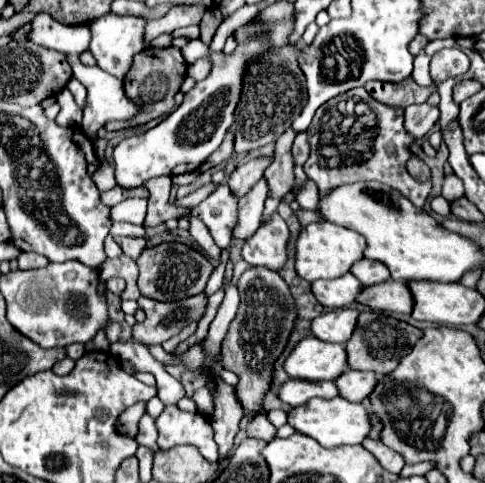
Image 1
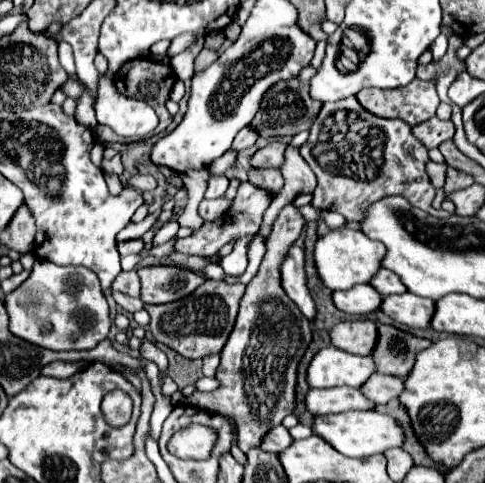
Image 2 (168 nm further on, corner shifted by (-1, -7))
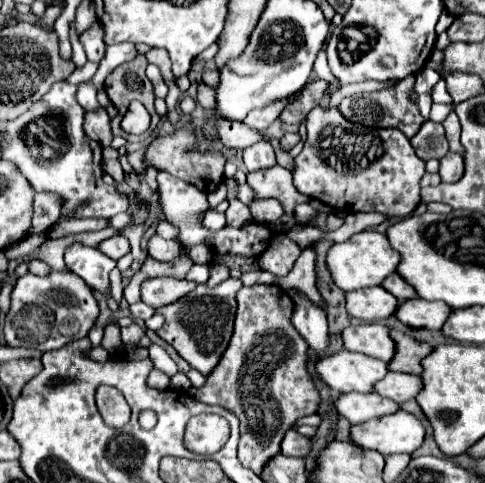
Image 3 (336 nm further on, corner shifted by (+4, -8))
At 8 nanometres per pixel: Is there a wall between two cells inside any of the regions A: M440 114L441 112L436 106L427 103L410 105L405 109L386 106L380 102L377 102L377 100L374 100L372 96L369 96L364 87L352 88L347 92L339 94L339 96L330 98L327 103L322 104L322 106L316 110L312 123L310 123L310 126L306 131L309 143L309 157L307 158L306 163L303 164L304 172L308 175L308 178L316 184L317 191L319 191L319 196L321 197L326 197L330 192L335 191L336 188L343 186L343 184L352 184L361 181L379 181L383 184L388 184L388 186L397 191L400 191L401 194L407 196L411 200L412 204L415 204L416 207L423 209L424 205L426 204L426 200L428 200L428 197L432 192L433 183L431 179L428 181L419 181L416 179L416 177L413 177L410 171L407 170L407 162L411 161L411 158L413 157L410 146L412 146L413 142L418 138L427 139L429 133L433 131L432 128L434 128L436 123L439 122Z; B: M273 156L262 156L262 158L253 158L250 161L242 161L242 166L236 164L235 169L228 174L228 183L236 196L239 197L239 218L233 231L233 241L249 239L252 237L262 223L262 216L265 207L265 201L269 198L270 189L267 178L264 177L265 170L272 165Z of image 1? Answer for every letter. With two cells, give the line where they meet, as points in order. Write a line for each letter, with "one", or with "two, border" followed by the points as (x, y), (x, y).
A: two, border (405, 109), (404, 127), (416, 139)
B: two, border (263, 177), (258, 179), (239, 197)

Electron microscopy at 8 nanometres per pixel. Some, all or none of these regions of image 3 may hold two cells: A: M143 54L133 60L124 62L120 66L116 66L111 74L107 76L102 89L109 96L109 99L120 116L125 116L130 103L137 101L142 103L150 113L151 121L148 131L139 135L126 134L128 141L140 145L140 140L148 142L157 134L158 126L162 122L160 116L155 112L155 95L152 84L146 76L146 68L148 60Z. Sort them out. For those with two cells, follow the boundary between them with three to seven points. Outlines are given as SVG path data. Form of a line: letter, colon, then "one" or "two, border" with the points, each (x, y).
A: one

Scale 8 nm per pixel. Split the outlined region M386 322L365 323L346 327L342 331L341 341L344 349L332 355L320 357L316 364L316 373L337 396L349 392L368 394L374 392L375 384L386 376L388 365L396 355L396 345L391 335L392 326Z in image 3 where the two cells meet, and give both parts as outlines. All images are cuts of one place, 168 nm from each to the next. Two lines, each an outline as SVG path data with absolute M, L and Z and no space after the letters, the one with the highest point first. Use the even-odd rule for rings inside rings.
M386 322L365 323L346 327L341 341L344 349L377 358L389 364L396 355L396 345L391 335L392 326Z
M346 349L320 357L315 369L335 396L349 392L372 393L375 384L389 372L386 362Z

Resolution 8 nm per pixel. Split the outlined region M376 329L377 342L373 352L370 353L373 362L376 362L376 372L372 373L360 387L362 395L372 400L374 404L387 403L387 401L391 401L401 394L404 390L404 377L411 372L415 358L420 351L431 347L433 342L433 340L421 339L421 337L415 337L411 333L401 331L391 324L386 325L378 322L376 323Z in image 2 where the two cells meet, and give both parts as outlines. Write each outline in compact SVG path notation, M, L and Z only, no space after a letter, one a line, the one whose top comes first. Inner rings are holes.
M376 323L377 329L377 342L373 348L373 352L370 353L373 362L376 362L376 372L393 375L395 377L404 378L411 372L415 358L420 353L431 347L433 340L421 339L421 337L415 337L411 333L401 331L394 325L386 325L384 323Z
M379 372L372 373L360 387L362 395L372 400L374 404L387 403L400 395L403 390L404 378Z

